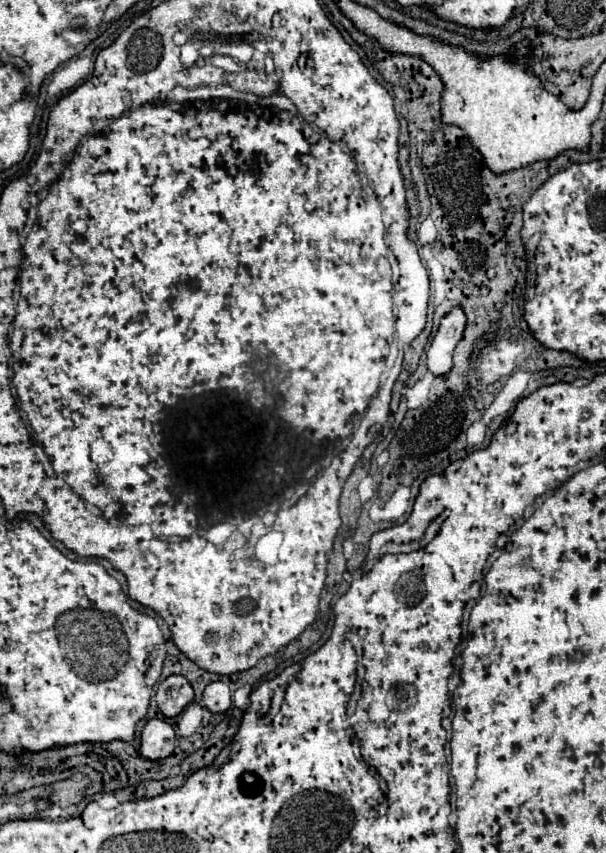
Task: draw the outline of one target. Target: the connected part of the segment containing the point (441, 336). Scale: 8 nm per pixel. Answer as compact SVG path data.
M453 308L439 324L439 332L433 338L431 348L427 350L427 366L433 374L445 374L451 370L455 344L461 340L465 328L465 312Z

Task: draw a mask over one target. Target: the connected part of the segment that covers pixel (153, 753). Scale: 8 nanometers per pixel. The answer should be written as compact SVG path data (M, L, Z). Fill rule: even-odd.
M153 718L141 732L141 756L147 760L167 758L175 748L175 730L167 720Z

